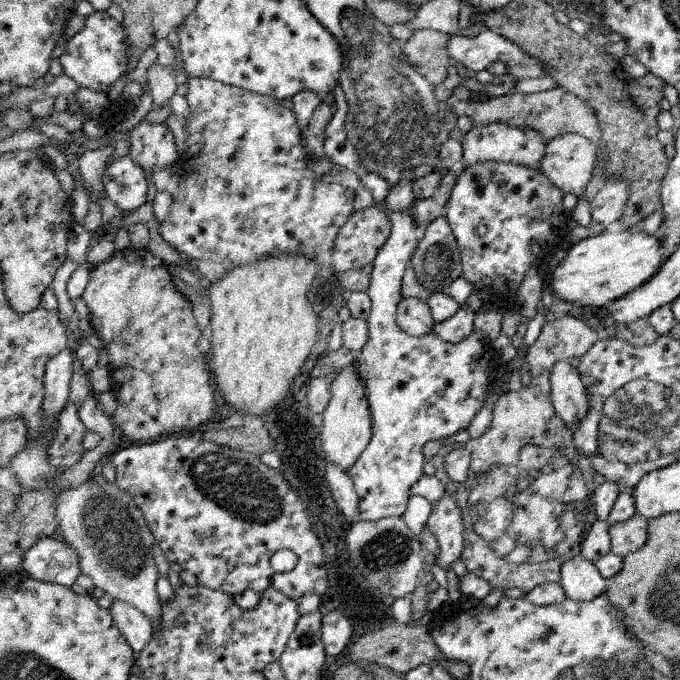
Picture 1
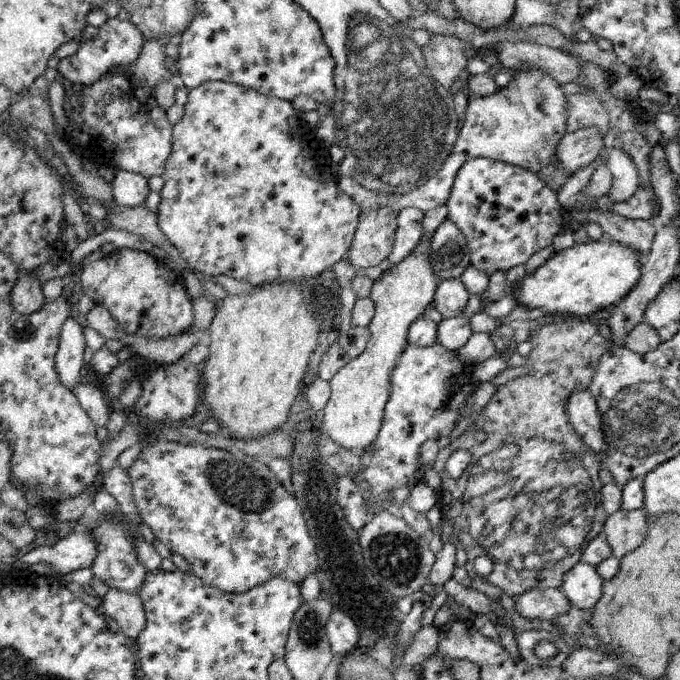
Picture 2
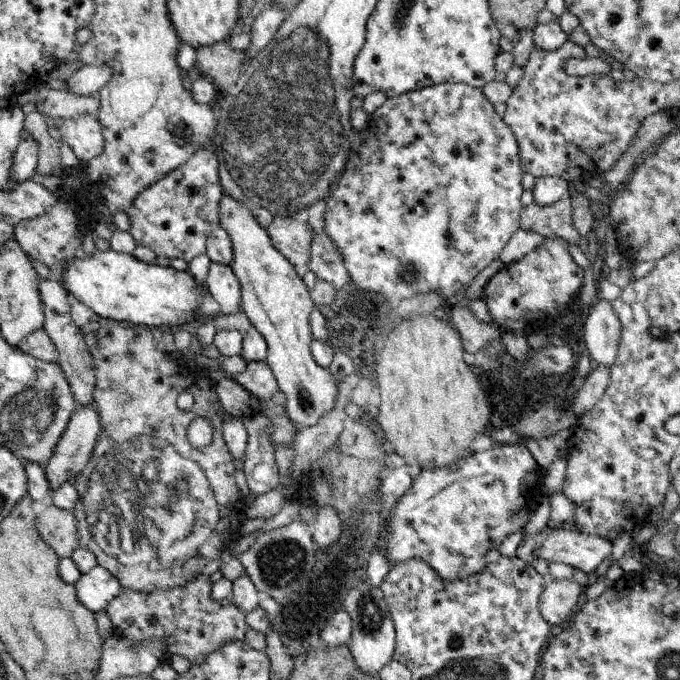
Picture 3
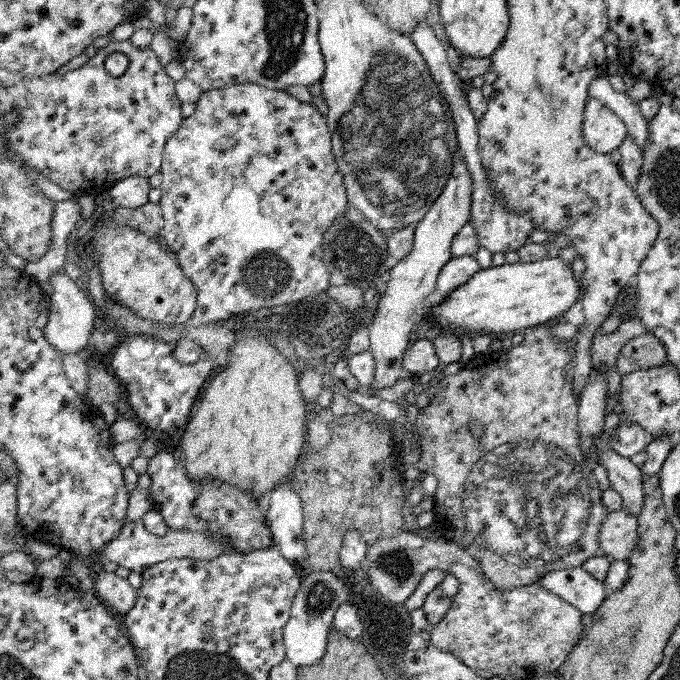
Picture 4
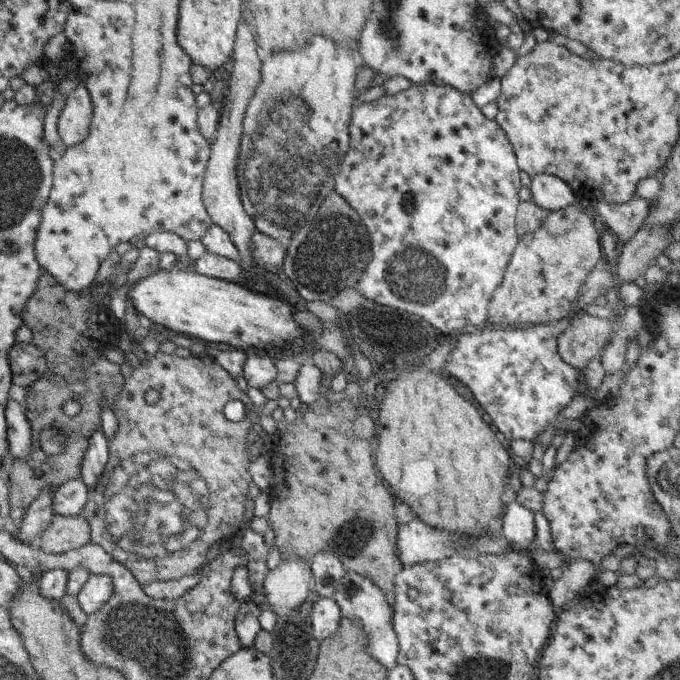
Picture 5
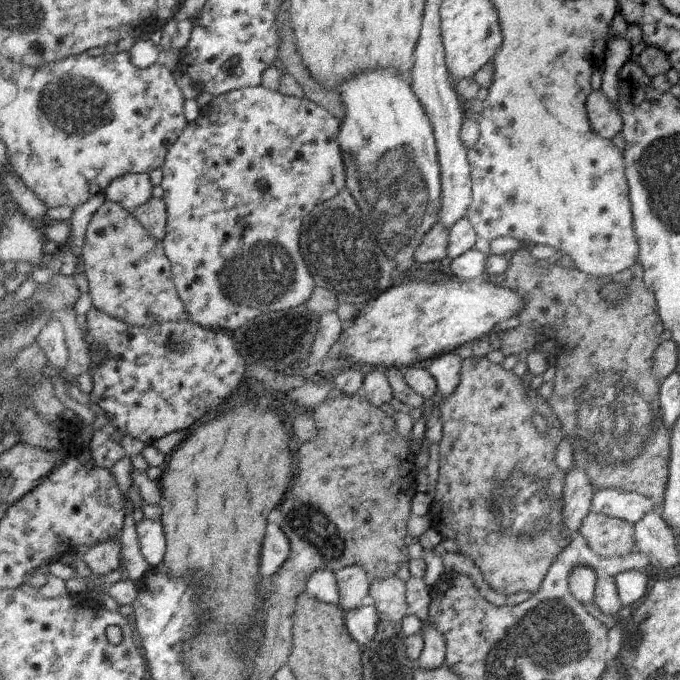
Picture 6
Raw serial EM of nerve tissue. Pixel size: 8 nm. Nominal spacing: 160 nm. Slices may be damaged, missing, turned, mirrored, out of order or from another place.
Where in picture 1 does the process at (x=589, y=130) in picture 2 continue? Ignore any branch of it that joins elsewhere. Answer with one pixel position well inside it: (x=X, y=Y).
(x=570, y=161)

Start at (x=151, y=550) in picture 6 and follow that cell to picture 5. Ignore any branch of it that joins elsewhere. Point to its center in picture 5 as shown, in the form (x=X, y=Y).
(x=517, y=531)

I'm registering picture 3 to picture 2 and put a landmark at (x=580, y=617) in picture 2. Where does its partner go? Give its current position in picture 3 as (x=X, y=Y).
(x=99, y=617)

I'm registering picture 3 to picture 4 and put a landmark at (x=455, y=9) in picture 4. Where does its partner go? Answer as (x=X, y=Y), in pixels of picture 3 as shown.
(x=224, y=9)

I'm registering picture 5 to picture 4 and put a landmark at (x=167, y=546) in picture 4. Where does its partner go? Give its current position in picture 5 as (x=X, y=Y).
(x=512, y=546)

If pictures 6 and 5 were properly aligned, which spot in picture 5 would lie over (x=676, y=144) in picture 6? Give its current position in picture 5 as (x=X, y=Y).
(x=3, y=144)

